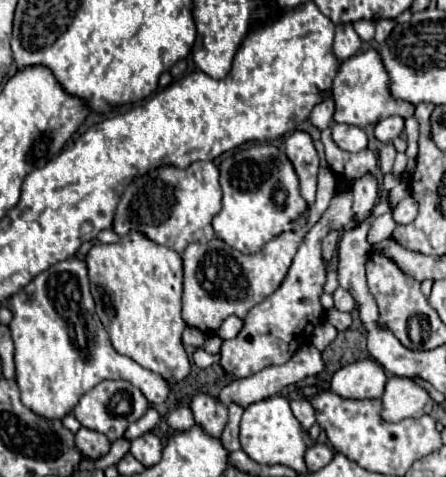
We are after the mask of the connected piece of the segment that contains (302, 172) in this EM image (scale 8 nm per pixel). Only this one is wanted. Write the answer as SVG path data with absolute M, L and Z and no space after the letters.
M295 131L285 141L285 153L289 161L295 167L295 173L301 183L301 195L311 205L315 201L315 187L317 187L317 169L319 169L319 157L313 147L313 141L309 133Z

